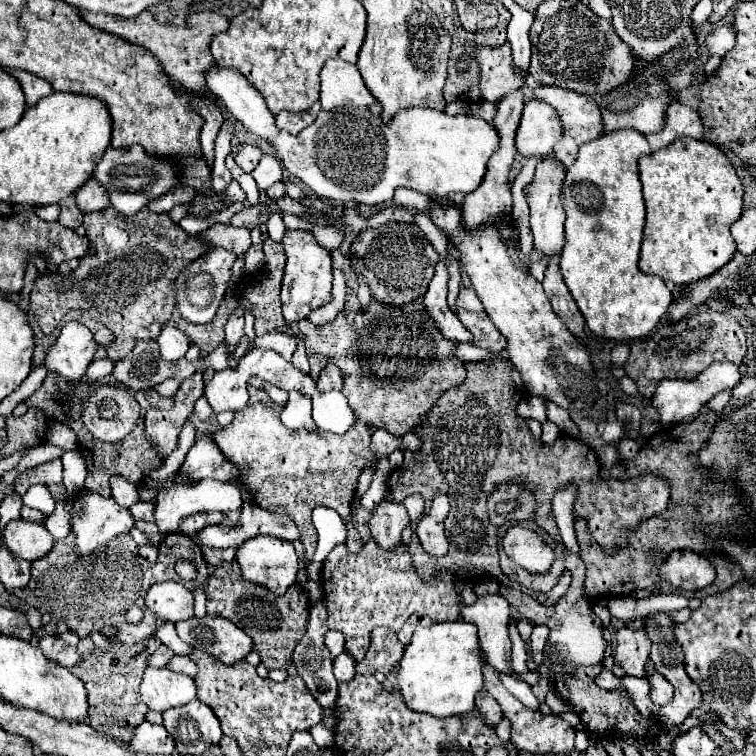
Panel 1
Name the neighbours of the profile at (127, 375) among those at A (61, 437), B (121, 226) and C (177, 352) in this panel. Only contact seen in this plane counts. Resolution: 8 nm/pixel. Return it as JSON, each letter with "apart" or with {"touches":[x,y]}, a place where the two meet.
{"A":"apart","B":{"touches":[135,343]},"C":{"touches":[161,354]}}

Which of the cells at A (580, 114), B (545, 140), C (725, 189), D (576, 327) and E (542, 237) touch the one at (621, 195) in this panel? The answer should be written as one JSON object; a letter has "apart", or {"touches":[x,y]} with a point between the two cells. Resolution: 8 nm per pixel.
{"A":{"touches":[580,146]},"B":"apart","C":{"touches":[644,224]},"D":{"touches":[569,290]},"E":{"touches":[563,210]}}

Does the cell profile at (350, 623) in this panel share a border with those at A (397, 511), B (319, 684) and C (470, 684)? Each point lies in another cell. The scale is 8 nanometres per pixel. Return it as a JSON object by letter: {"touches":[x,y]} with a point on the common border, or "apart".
{"A":{"touches":[382,546]},"B":{"touches":[327,613]},"C":{"touches":[445,621]}}

